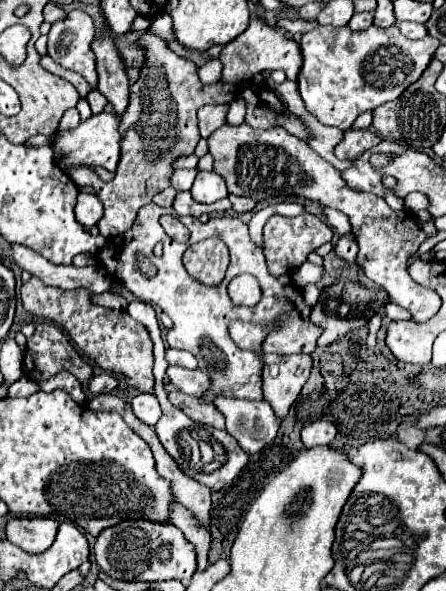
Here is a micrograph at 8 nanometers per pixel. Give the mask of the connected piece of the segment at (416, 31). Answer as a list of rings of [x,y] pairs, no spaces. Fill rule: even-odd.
[[[398,22],[398,28],[400,28],[400,32],[402,32],[406,38],[412,38],[412,40],[418,40],[418,38],[424,38],[424,36],[426,36],[426,24]]]

